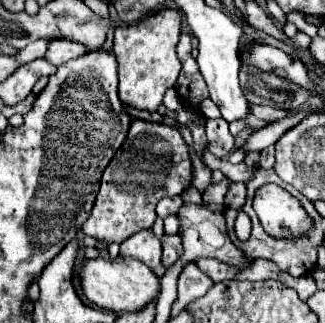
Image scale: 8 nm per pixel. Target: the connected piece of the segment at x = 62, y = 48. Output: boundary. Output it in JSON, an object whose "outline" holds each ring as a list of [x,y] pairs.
{"outline":[[[55,39],[49,43],[49,49],[47,49],[47,55],[45,59],[53,65],[63,65],[67,63],[69,59],[77,59],[81,55],[87,53],[87,47],[81,45],[81,43],[75,43],[75,41],[67,41],[67,39]]]}

